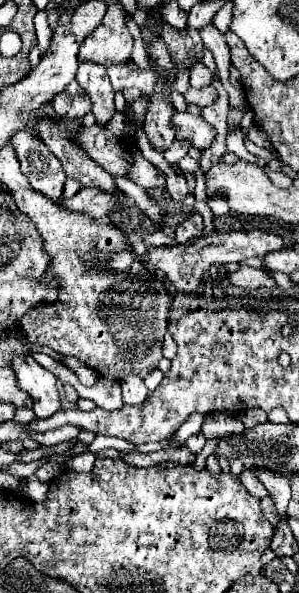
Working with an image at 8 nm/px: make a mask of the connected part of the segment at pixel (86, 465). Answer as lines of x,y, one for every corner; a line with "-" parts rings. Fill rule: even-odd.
86,451
82,455
76,455
72,461
70,461
70,469
76,471
76,473
90,473
92,467
94,467
94,461
96,461
96,455

